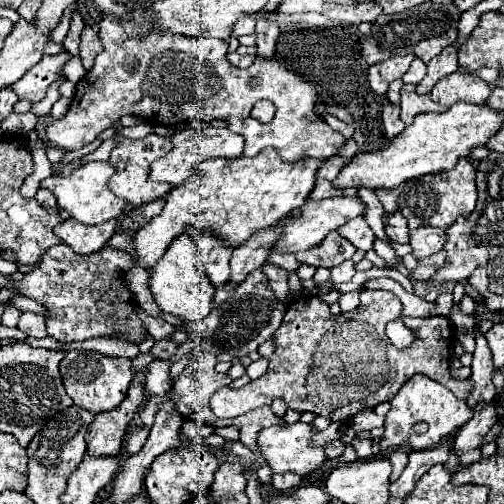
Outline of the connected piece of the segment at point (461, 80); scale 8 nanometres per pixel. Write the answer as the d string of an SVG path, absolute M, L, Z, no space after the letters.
M450 73L440 79L440 83L432 89L432 99L446 109L454 103L470 103L470 105L482 105L492 93L492 87L482 81L478 75L472 73Z

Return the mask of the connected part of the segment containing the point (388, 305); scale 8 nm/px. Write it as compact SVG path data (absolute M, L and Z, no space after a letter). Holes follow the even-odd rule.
M362 291L362 303L348 313L332 315L326 301L318 299L316 295L302 295L294 299L288 305L288 311L284 315L282 327L274 333L276 351L270 357L268 371L256 379L244 385L242 389L230 389L222 387L218 389L212 399L212 411L220 419L230 419L236 415L242 415L250 409L260 409L270 405L274 399L284 399L290 409L296 409L300 413L312 411L316 415L330 417L332 421L346 421L354 413L362 409L372 409L378 403L390 401L398 389L412 377L412 375L426 375L444 387L448 387L458 399L466 399L472 385L460 385L450 377L450 347L454 343L454 329L448 321L448 317L408 317L408 327L416 333L416 341L404 349L398 351L390 339L384 333L384 327L388 321L400 317L400 301L394 293L388 291ZM338 351L350 351L354 355L356 351L362 351L362 359L358 359L358 367L362 367L362 375L366 375L366 383L382 383L382 387L374 387L366 399L354 399L354 403L346 403L346 407L318 407L318 403L310 403L310 367L314 367L314 355L338 355Z

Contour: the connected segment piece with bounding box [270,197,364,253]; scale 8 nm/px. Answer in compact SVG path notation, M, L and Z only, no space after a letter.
M330 197L330 199L322 199L322 201L306 199L306 203L300 207L298 217L292 215L290 219L284 219L282 235L270 247L270 251L272 253L296 253L302 249L310 249L310 247L318 245L332 229L338 229L342 223L346 223L348 219L358 217L362 213L364 213L364 203L360 199L350 199L350 197Z

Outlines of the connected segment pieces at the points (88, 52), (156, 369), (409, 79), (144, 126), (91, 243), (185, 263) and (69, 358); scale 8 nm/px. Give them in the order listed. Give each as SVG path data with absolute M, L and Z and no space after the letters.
M84 27L82 35L80 35L80 57L82 57L82 65L84 69L90 69L94 65L94 59L102 53L102 41L98 37L96 31L92 31L92 27Z
M152 361L148 365L148 395L166 395L166 391L170 389L170 365L172 361Z
M416 57L416 59L412 61L408 73L402 77L402 81L404 81L404 83L418 83L418 81L422 81L424 77L426 77L426 63Z
M138 123L138 125L134 125L134 127L122 127L122 129L120 129L120 135L126 135L126 137L130 137L130 139L142 139L142 137L150 135L152 131L154 131L154 129L152 129L150 123Z
M64 219L60 225L54 227L54 233L62 239L62 243L72 247L72 251L76 251L78 255L92 255L108 245L116 229L118 229L116 219L110 219L96 227L82 225L74 219Z
M186 233L178 235L170 243L166 253L160 257L160 261L150 269L148 287L154 295L154 301L158 303L158 307L164 313L182 317L186 321L202 321L212 311L210 303L212 303L214 287L212 287L210 279L206 279L204 267L198 259L198 249L196 249L194 239L190 239L190 235L186 235Z
M66 351L60 363L60 375L64 379L66 393L72 397L72 401L78 407L84 407L94 413L102 413L118 407L124 401L132 381L130 363L132 363L130 359L108 357L96 351Z

